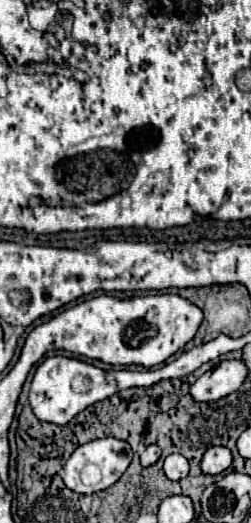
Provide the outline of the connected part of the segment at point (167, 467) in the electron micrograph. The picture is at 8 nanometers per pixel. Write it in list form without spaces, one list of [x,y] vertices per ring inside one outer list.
[[[169,454],[165,458],[163,470],[165,470],[165,476],[169,480],[181,480],[181,478],[185,478],[189,474],[189,462],[181,454]]]

